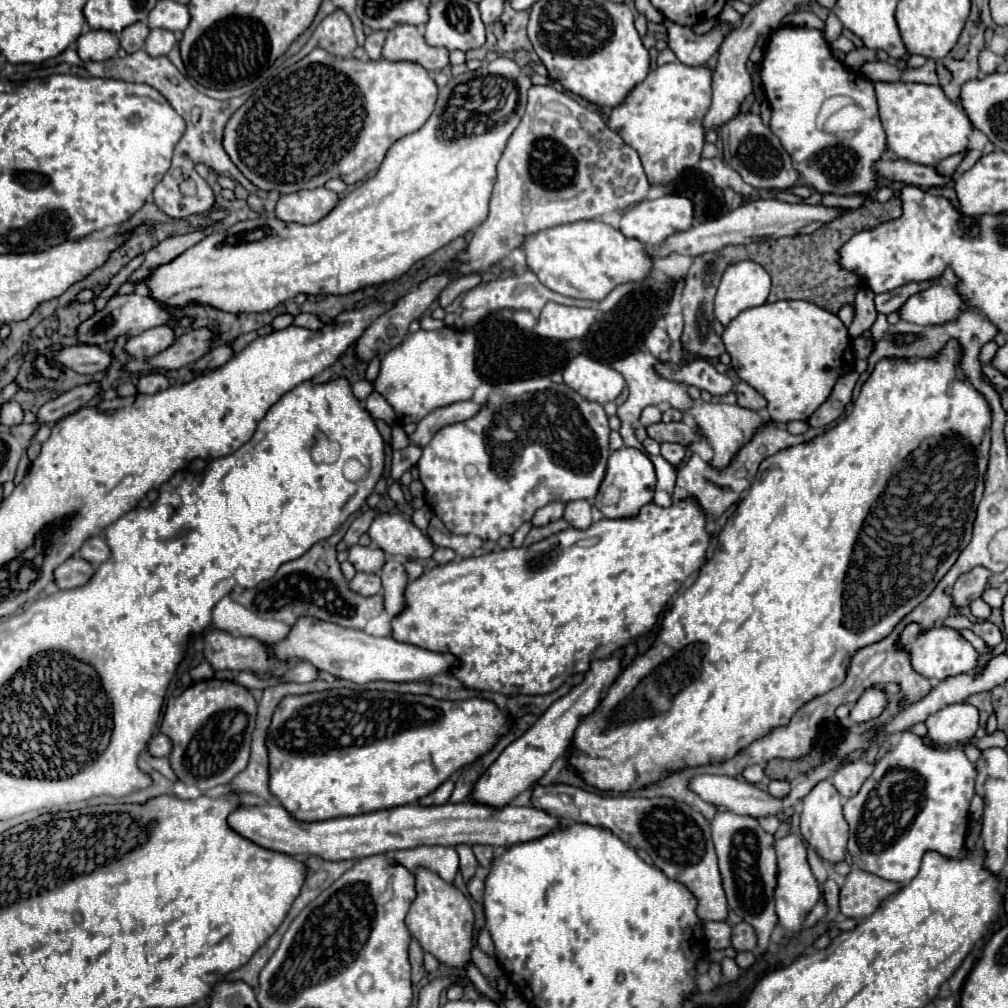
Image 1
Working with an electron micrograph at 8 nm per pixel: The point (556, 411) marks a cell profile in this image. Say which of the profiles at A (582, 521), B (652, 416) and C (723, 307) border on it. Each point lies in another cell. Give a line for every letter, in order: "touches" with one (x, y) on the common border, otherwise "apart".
A: touches (579, 499)
B: apart
C: apart

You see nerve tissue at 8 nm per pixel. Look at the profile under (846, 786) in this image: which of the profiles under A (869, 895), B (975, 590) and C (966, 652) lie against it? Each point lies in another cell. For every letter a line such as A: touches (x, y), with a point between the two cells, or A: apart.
A: apart
B: apart
C: apart

